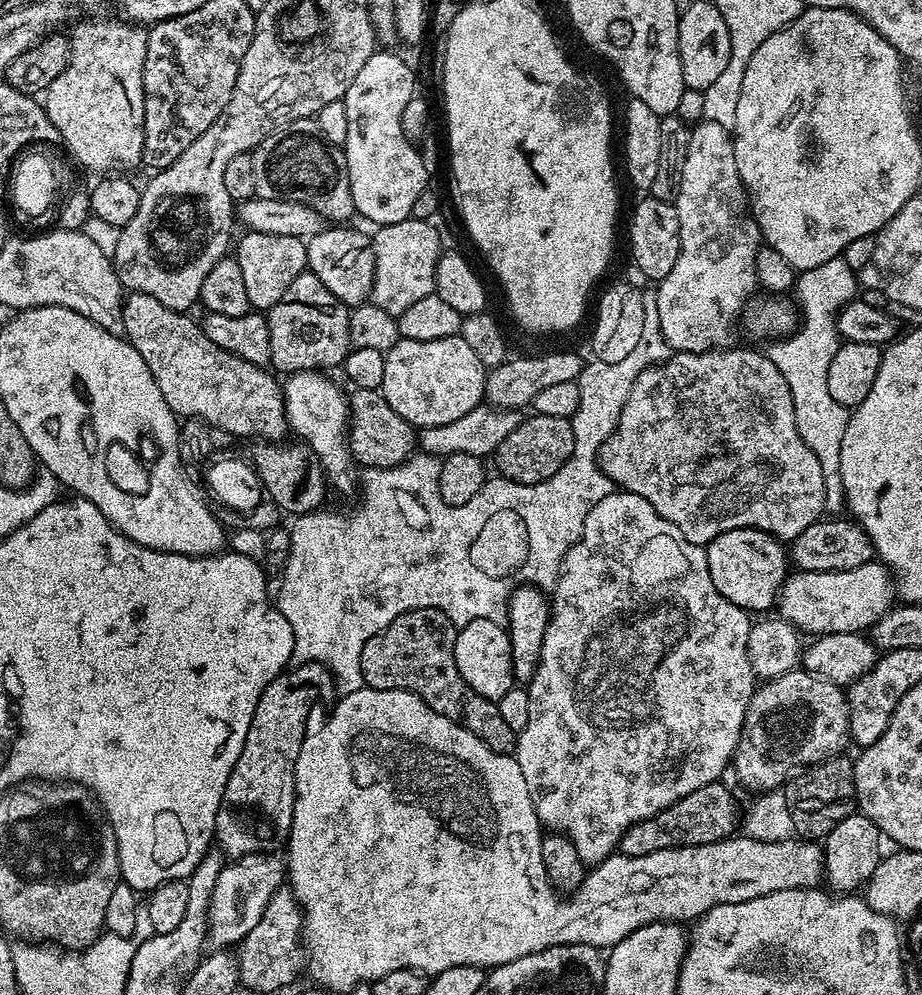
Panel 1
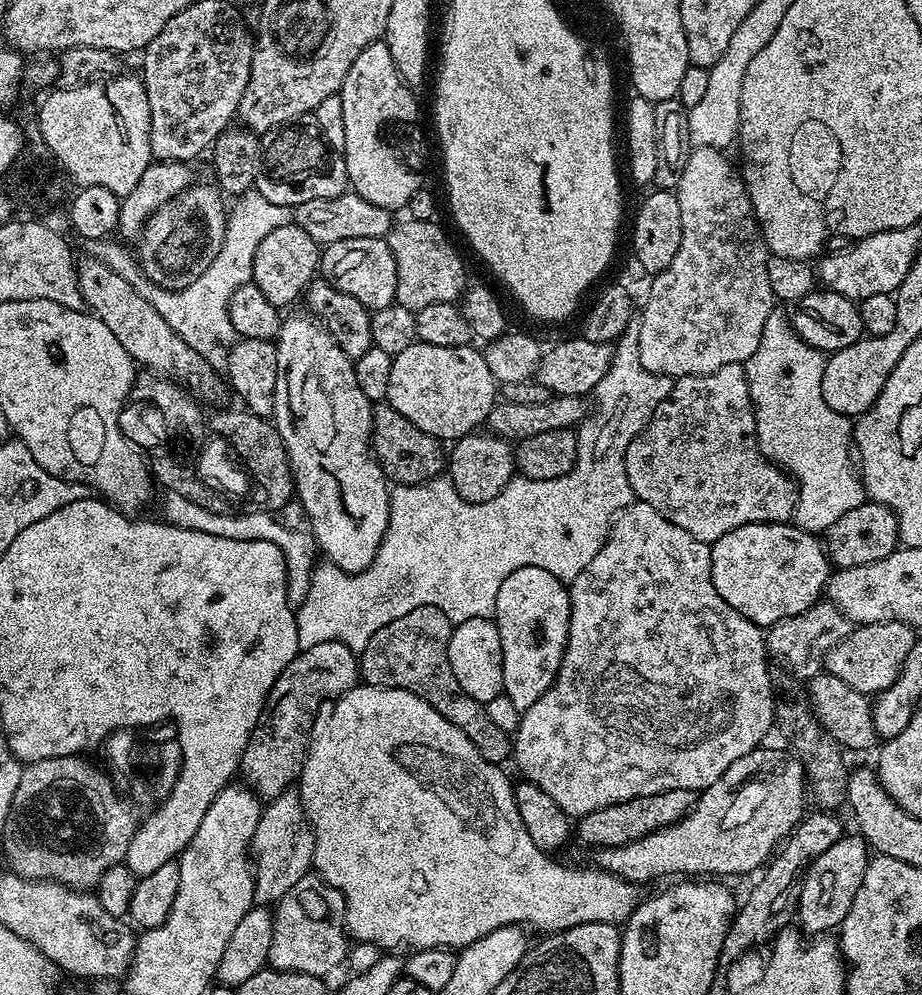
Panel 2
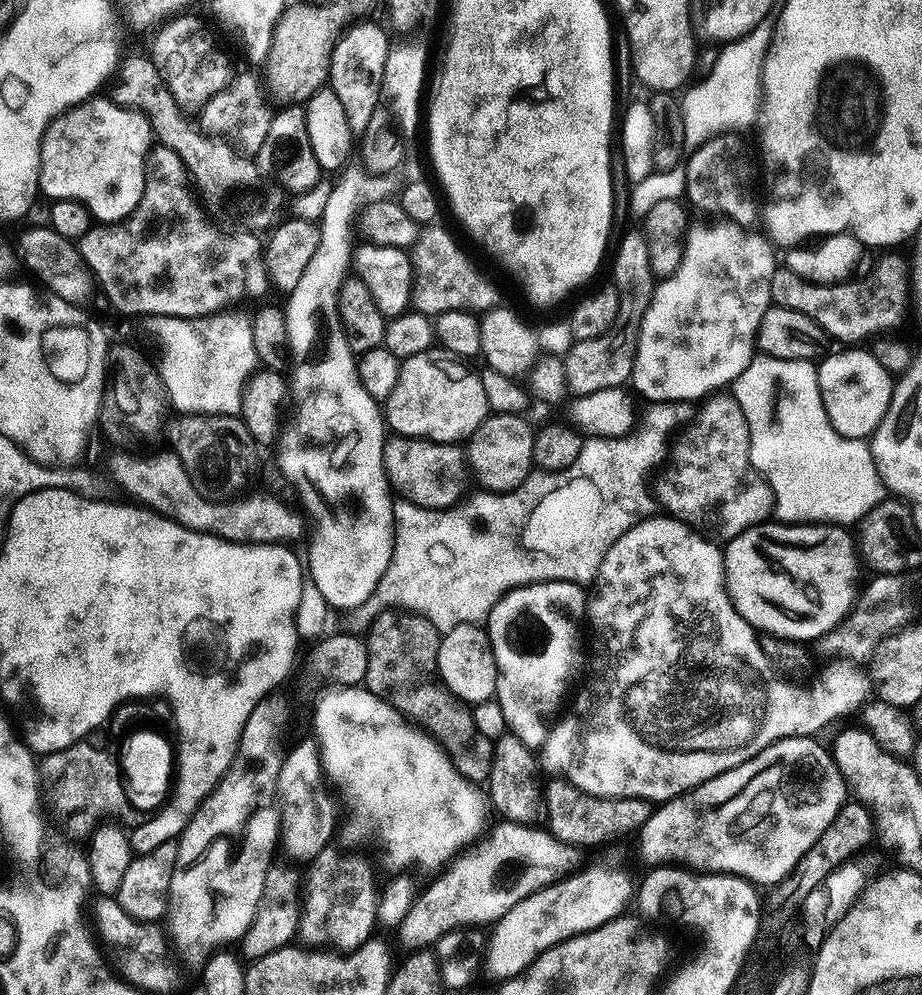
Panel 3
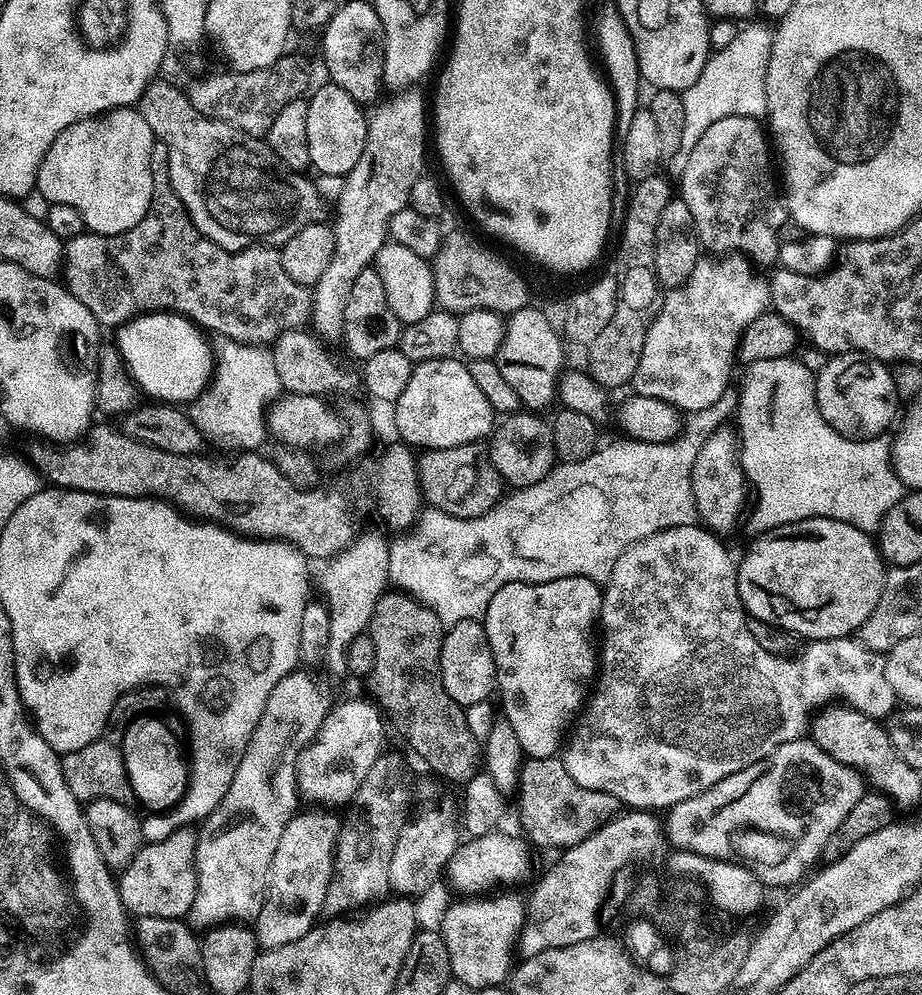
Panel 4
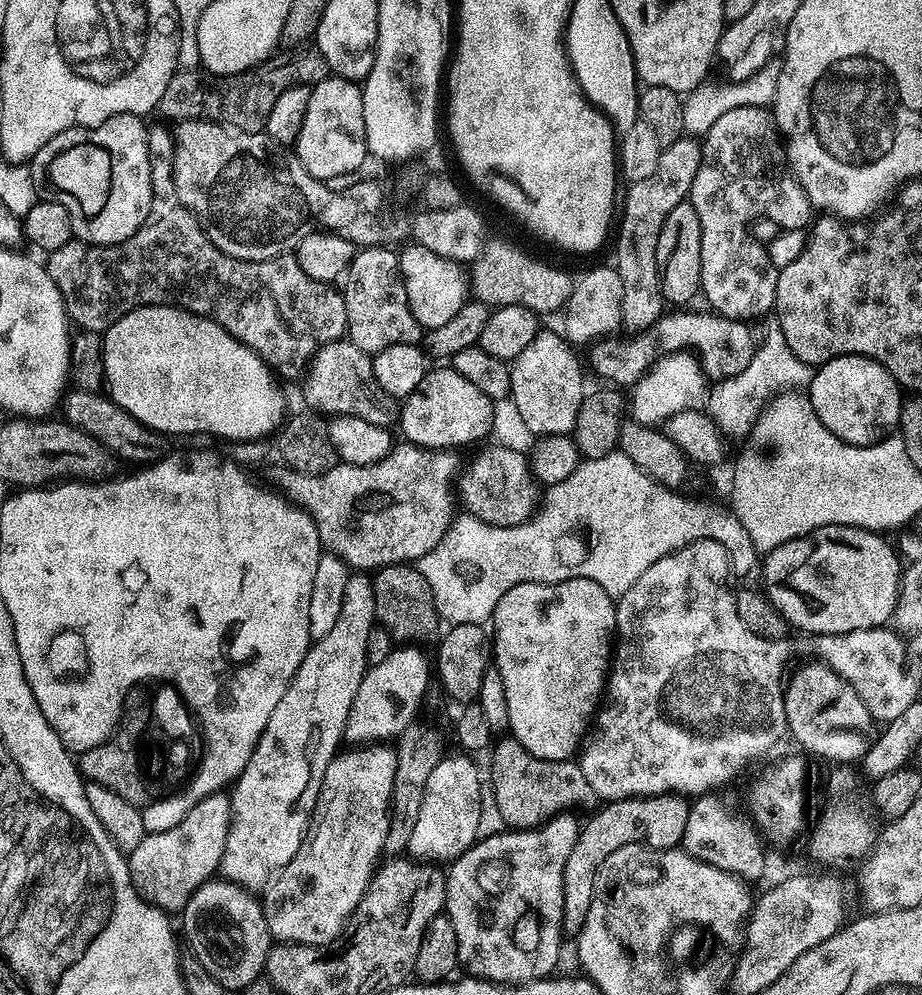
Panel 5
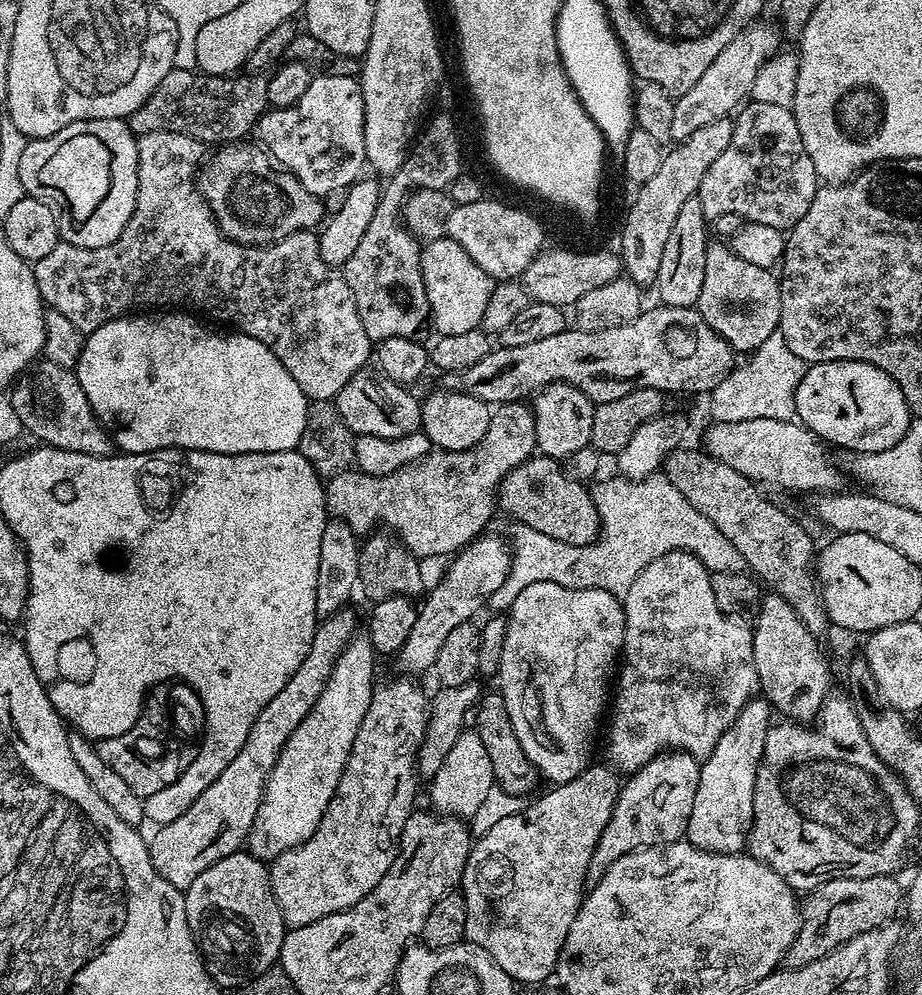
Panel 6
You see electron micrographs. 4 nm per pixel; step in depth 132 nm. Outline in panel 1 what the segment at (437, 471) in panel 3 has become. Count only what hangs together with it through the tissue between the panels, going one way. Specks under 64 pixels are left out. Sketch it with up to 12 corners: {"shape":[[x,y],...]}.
{"shape":[[379,390],[348,396],[348,450],[364,468],[398,466],[418,432]]}

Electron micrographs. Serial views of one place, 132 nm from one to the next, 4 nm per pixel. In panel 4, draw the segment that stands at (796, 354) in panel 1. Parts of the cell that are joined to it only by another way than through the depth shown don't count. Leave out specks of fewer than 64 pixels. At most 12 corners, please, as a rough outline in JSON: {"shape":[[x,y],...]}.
{"shape":[[747,365],[734,424],[757,537],[869,534],[906,494],[892,440],[848,440],[813,369]]}

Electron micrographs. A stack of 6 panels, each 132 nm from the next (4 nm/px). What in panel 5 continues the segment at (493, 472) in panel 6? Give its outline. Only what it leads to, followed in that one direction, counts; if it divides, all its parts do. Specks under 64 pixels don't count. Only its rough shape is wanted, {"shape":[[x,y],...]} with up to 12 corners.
{"shape":[[452,450],[279,487],[349,569],[418,561],[457,515]]}

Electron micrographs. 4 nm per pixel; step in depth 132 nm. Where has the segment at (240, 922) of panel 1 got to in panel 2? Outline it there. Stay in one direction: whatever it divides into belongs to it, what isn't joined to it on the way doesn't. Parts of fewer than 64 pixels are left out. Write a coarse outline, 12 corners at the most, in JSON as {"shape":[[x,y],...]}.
{"shape":[[299,791],[263,805],[251,851],[255,903],[272,906],[313,867]]}

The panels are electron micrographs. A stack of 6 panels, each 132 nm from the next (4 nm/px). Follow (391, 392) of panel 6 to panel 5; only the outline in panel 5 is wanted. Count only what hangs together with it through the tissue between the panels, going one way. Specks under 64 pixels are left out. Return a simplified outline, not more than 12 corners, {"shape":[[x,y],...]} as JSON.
{"shape":[[347,338],[320,349],[305,405],[386,429],[400,404]]}

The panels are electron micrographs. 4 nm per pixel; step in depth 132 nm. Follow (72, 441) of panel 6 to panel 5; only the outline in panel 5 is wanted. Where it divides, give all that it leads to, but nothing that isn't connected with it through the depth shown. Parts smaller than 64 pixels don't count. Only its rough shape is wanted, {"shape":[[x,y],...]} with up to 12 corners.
{"shape":[[97,392],[63,397],[63,419],[105,453],[147,466],[165,437]]}

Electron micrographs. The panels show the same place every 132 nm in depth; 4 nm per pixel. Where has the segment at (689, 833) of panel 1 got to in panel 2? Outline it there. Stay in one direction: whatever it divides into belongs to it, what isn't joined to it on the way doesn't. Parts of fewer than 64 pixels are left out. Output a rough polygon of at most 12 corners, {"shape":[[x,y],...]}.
{"shape":[[687,788],[635,796],[583,816],[578,836],[626,846],[692,811]]}

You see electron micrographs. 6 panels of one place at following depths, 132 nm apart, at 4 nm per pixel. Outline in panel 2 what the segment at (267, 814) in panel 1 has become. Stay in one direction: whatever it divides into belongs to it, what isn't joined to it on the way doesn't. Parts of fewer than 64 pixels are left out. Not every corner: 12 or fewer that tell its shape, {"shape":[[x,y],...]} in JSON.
{"shape":[[318,642],[282,670],[240,759],[261,801],[299,781],[320,703],[357,653]]}

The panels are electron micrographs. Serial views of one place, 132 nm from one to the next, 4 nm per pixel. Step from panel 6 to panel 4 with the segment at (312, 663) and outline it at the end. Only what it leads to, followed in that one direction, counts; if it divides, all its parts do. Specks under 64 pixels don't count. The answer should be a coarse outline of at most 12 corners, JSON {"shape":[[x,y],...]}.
{"shape":[[196,838],[141,846],[118,876],[136,918],[187,917]]}

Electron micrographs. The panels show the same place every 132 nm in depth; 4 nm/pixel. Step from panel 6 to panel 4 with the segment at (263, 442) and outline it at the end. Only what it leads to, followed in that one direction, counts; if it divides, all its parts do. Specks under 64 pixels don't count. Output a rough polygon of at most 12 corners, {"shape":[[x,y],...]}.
{"shape":[[149,312],[115,332],[145,397],[184,406],[214,376],[187,316]]}

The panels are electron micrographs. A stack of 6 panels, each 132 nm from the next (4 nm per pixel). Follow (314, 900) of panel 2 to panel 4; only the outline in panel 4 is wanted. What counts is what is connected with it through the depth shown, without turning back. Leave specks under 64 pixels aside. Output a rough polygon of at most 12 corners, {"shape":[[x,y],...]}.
{"shape":[[392,750],[343,817],[325,913],[389,891],[412,780]]}

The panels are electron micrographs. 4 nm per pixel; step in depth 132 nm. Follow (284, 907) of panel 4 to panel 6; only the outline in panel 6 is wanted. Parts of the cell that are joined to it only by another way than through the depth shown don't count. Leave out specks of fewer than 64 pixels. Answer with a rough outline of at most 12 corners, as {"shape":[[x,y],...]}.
{"shape":[[377,683],[314,834],[268,868],[301,928],[382,882],[430,700]]}

